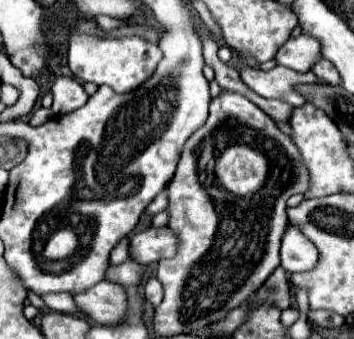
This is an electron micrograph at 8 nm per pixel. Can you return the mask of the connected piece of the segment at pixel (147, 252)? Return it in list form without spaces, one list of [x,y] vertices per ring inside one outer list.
[[[148,228],[144,232],[138,232],[130,236],[130,258],[138,264],[152,264],[162,258],[172,258],[176,252],[176,236],[168,228]]]

